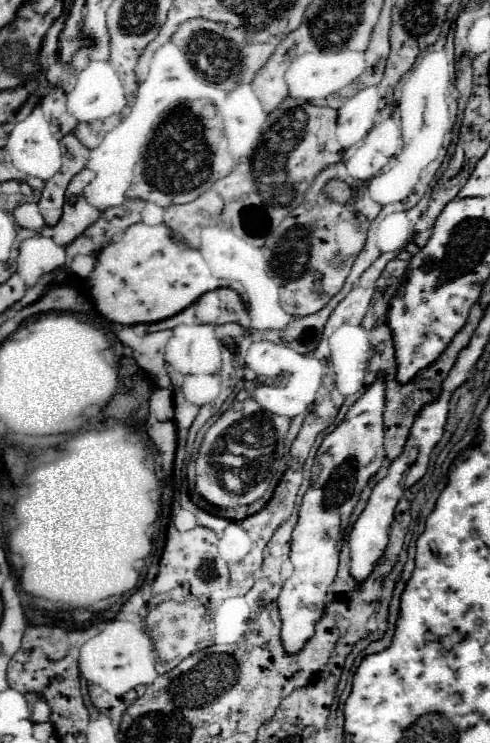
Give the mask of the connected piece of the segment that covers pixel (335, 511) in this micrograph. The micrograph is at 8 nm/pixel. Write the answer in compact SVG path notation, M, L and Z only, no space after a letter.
M378 375L368 391L348 409L344 421L324 437L316 453L312 465L312 485L302 499L298 523L292 533L290 563L294 567L294 573L286 579L278 597L278 607L282 615L282 643L288 653L298 653L314 635L314 625L324 615L324 599L328 587L336 577L338 553L342 547L344 529L350 521L350 513L358 503L362 487L382 467L384 393L386 379L384 375Z

